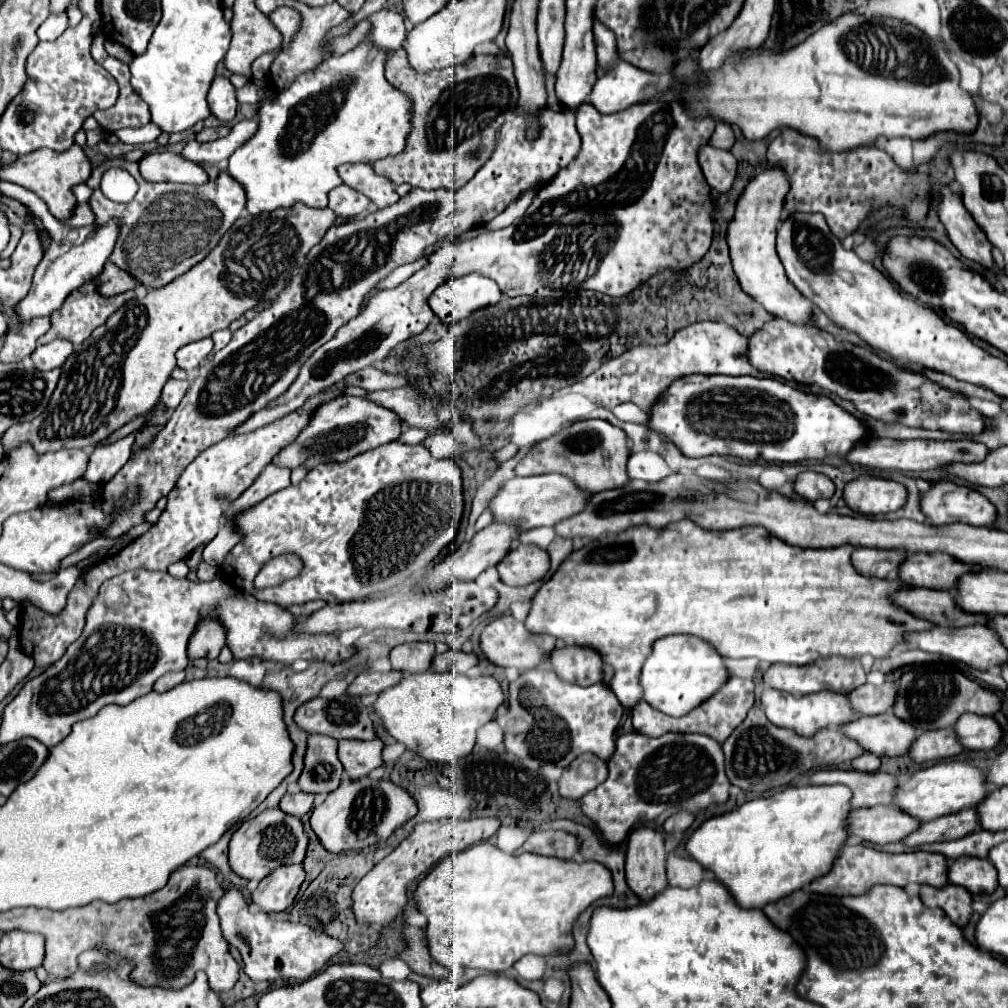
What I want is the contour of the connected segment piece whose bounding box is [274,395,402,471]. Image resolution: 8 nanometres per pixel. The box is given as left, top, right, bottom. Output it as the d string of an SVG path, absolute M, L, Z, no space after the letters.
M344 395L340 397L340 401L328 401L328 405L320 405L316 417L312 417L312 425L308 425L308 429L304 429L304 433L300 433L300 437L296 437L292 445L284 447L274 457L274 461L276 465L284 465L288 469L296 469L298 465L304 465L308 471L322 463L348 461L358 453L396 441L402 433L400 427L402 427L400 417L390 409L376 405L366 397Z

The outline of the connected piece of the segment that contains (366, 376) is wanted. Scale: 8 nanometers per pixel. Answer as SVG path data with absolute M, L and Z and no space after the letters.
M368 367L368 369L358 371L352 377L346 377L344 381L346 381L346 385L356 385L356 387L364 387L368 391L378 391L378 389L394 389L394 387L408 385L410 377L384 373L380 367Z

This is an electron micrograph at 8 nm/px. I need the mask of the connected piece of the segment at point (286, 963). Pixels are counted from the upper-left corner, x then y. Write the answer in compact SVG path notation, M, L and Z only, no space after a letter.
M236 887L226 889L224 895L218 899L218 917L224 939L228 941L228 945L240 951L244 961L244 973L254 983L278 983L280 979L284 983L302 983L318 975L326 967L326 963L344 949L342 941L326 935L324 931L310 929L302 923L282 921L252 907Z

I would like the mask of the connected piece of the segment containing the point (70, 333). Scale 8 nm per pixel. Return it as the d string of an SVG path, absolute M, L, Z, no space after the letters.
M94 283L82 285L80 289L72 291L72 293L66 297L64 305L62 305L56 313L52 313L52 327L50 327L50 331L48 331L46 335L40 337L38 345L50 343L50 341L54 341L54 339L68 339L68 341L74 343L74 345L86 341L96 327L104 325L104 321L106 321L116 309L120 309L120 305L124 305L128 299L132 299L134 295L136 295L134 291L124 291L124 293L120 293L120 295L104 297L104 295L98 293L98 287L96 287Z

